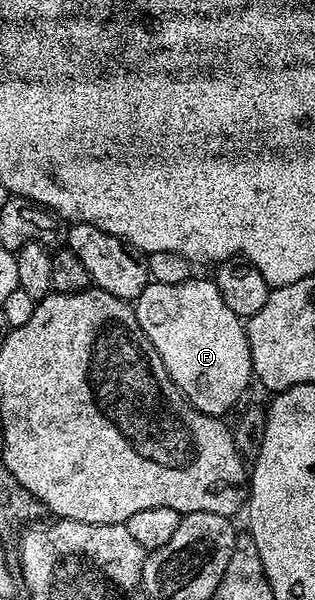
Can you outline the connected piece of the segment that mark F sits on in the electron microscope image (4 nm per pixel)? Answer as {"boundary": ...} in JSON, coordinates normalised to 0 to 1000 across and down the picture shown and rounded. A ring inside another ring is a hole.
{"boundary":[[[619,463],[590,467],[578,475],[514,475],[511,472],[473,470],[470,480],[429,498],[425,517],[451,555],[463,555],[463,562],[476,568],[476,575],[489,575],[502,595],[514,595],[514,602],[527,608],[527,622],[540,622],[552,642],[565,642],[571,653],[641,688],[689,695],[721,693],[721,685],[771,662],[775,650],[787,645],[787,637],[797,640],[806,627],[800,622],[800,597],[794,595],[794,575],[787,573],[787,555],[778,540],[743,522],[743,515],[727,515],[717,502],[705,502],[705,488],[692,488],[683,470],[676,467],[635,467]]]}

